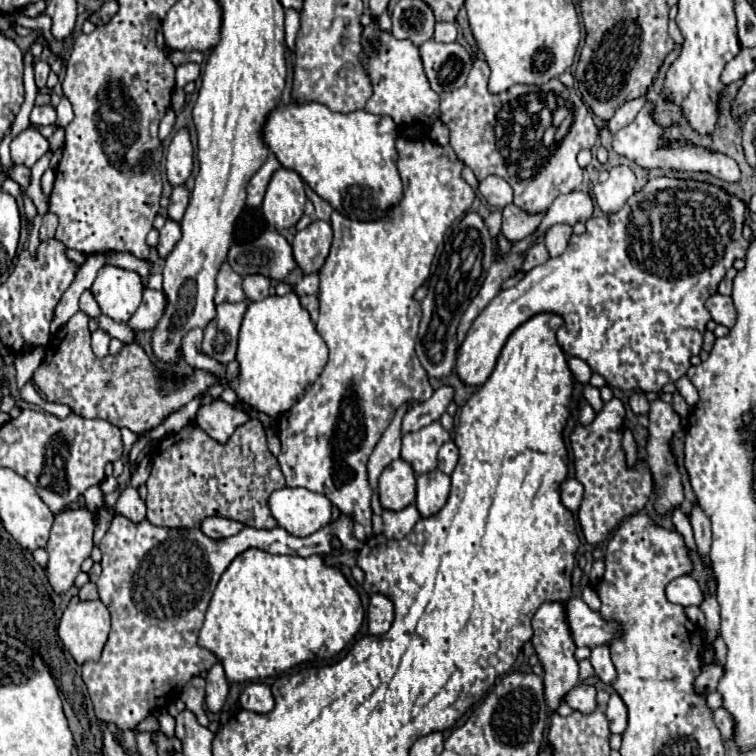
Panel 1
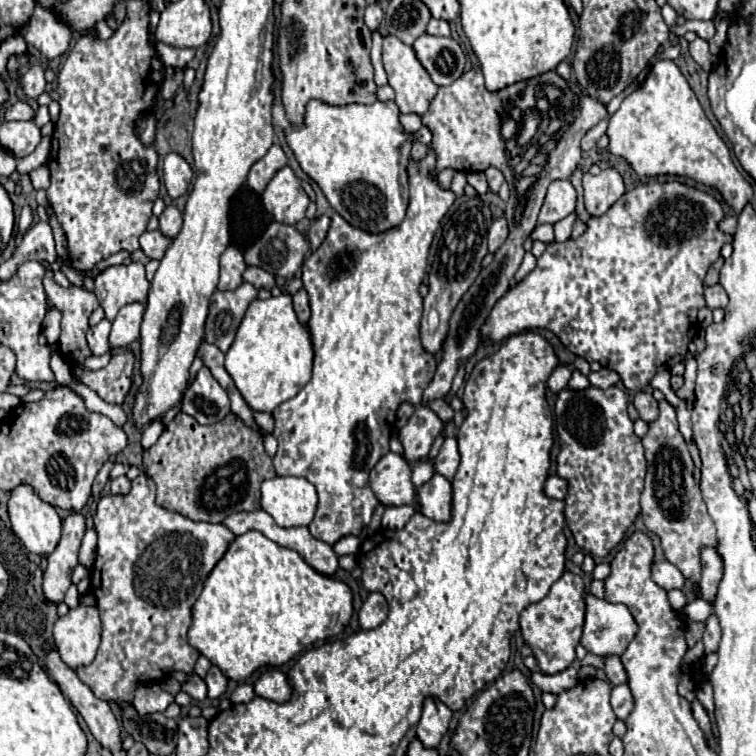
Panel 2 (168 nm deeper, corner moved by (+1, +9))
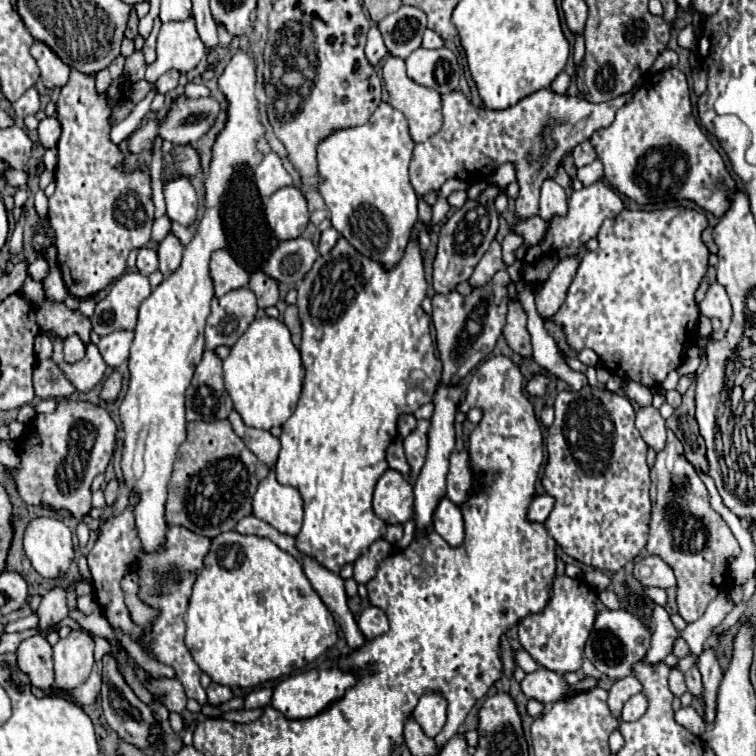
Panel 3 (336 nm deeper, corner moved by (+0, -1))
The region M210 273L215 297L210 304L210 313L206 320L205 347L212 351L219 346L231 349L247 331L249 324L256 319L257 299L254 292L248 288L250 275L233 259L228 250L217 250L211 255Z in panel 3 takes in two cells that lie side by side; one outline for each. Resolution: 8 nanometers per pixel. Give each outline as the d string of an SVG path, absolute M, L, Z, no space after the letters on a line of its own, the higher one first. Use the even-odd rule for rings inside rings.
M226 249L217 250L211 255L210 273L215 297L221 297L231 290L248 287L250 275Z
M248 287L213 297L205 327L205 347L215 351L219 346L231 349L256 319L257 299Z

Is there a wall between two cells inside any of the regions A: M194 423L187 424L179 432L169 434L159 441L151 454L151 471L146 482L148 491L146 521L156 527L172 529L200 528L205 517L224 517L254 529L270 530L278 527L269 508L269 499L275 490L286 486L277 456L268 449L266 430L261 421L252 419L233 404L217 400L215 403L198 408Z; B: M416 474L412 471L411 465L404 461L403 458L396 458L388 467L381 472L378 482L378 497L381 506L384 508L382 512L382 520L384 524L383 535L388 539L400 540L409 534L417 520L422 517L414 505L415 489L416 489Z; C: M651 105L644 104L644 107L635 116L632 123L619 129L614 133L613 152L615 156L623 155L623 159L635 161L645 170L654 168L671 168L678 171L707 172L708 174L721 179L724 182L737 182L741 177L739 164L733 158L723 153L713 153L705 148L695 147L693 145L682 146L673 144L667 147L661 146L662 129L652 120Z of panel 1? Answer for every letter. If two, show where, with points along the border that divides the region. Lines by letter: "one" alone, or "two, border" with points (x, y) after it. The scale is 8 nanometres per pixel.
A: two, border (251, 419), (241, 424), (223, 443), (212, 438), (200, 426), (193, 423)
B: two, border (413, 504), (407, 504), (398, 510), (384, 509)
C: one

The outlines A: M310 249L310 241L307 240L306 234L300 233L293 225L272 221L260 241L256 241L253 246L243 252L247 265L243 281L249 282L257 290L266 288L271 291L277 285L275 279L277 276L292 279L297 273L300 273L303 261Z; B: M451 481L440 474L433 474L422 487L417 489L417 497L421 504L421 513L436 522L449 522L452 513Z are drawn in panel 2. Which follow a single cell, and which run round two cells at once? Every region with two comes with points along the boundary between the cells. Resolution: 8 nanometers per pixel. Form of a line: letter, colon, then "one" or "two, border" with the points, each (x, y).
A: two, border (247, 265), (257, 265), (269, 271), (275, 277)
B: one

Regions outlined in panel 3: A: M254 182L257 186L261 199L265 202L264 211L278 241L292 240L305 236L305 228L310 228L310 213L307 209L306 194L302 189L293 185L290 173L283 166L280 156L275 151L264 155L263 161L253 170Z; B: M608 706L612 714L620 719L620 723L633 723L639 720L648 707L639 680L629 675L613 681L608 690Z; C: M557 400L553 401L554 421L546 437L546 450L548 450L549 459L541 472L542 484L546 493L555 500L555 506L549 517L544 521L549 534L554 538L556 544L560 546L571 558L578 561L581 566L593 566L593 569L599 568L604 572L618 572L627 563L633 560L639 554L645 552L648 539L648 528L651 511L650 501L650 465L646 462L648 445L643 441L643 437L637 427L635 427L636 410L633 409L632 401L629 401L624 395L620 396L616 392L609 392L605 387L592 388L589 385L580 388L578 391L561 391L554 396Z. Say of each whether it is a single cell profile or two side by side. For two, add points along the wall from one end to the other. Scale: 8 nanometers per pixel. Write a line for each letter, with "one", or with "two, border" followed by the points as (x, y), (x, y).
A: two, border (292, 185), (285, 185), (277, 189), (263, 200)
B: two, border (641, 693), (635, 693), (622, 706), (619, 714), (620, 718)
C: one

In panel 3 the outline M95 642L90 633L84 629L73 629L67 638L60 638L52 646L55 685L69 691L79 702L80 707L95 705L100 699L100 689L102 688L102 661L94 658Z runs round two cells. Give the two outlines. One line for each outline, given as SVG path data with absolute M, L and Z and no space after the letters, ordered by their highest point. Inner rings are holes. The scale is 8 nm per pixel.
M73 629L67 638L60 638L52 646L55 685L59 688L77 688L91 675L94 663L95 642L84 629Z
M95 661L91 675L83 684L77 688L70 689L69 694L74 695L79 702L80 707L95 705L100 699L100 689L102 688L102 661Z

